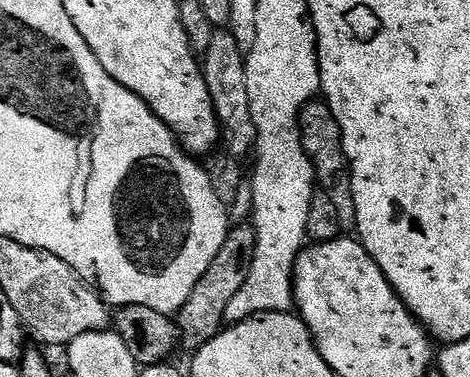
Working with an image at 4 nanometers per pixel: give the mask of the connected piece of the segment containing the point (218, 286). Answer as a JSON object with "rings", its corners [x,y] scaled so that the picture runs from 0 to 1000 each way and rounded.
{"rings":[[[494,602],[479,631],[479,653],[462,663],[462,684],[445,695],[445,716],[428,727],[428,748],[411,759],[411,780],[402,780],[394,812],[385,812],[377,830],[381,897],[387,920],[400,923],[400,936],[421,934],[428,918],[436,918],[436,907],[445,907],[462,883],[474,878],[479,820],[487,814],[487,798],[511,775],[513,759],[521,759],[521,737],[530,737],[530,706],[538,695],[540,671],[540,602]]]}

